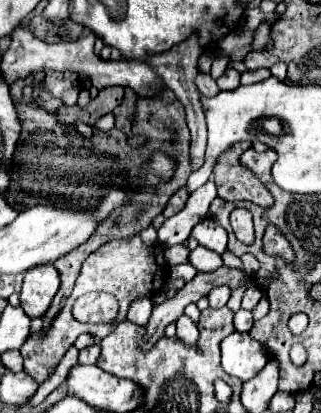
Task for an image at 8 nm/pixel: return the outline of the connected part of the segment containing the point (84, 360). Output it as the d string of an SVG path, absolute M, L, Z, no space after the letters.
M93 344L89 348L83 348L79 352L79 364L95 364L97 358L99 358L99 352L101 352L101 348L97 344Z

